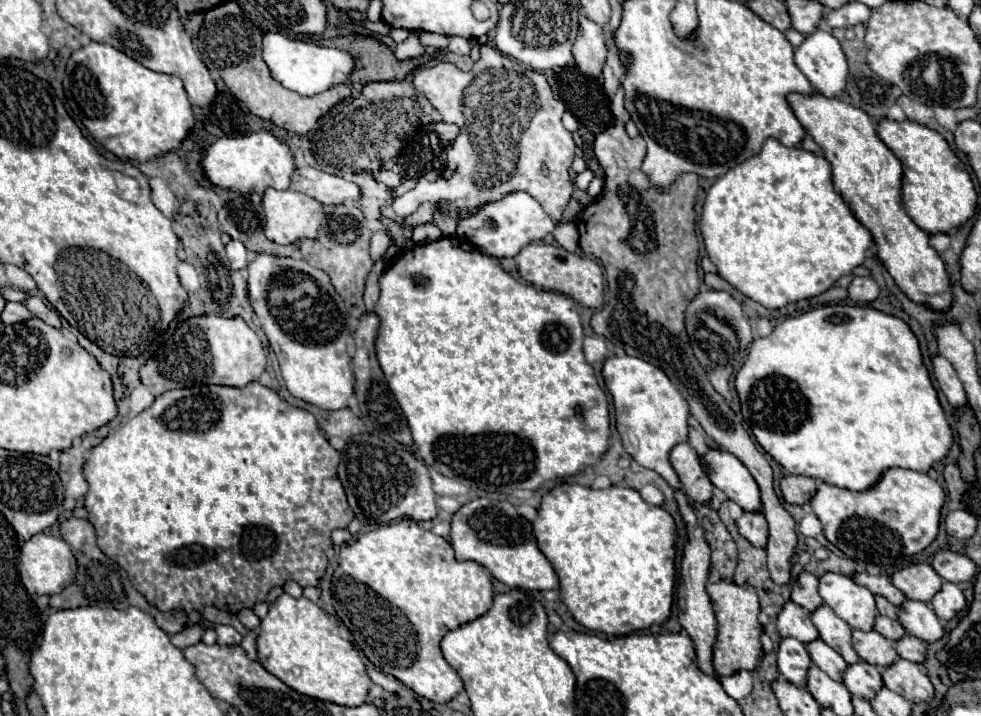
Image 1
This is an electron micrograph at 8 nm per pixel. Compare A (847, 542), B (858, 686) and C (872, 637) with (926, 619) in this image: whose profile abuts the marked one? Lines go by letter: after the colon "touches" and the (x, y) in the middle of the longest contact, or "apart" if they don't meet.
A: apart
B: apart
C: apart

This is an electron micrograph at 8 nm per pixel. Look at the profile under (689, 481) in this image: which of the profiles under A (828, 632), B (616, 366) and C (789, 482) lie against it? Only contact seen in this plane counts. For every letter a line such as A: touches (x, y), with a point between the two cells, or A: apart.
A: apart
B: touches (673, 466)
C: apart

